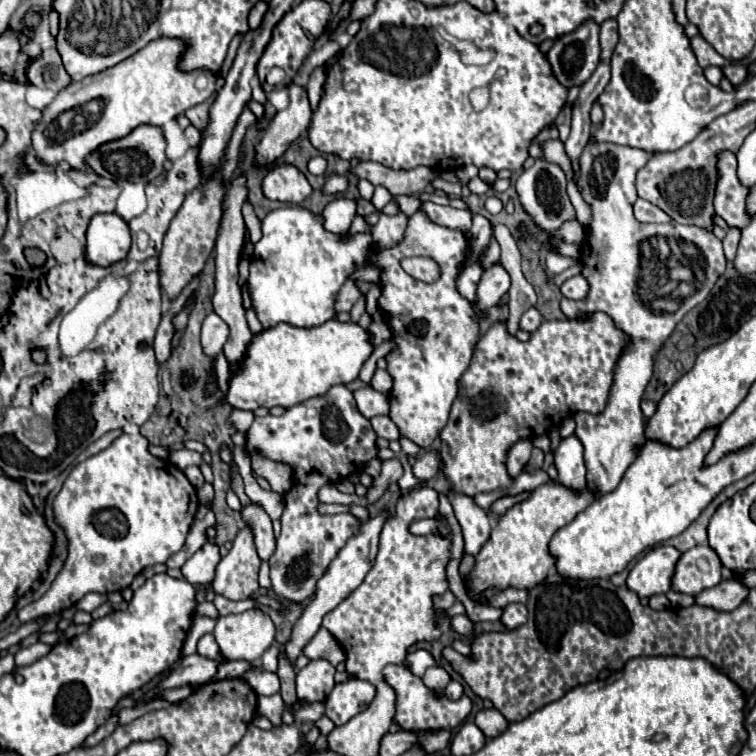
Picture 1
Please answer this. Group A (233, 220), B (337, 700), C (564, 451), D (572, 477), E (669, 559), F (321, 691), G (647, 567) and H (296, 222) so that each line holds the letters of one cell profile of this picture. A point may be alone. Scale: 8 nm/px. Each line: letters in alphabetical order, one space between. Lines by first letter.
A
B
C D
E G
F
H

